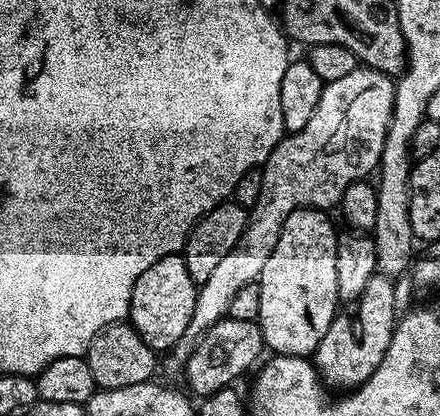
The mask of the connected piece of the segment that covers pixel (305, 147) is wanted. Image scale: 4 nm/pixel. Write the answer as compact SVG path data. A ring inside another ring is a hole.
M359 67L348 73L347 76L340 77L339 80L325 84L320 102L316 105L316 113L312 113L308 125L304 125L304 129L299 131L289 132L278 142L276 149L272 149L272 153L260 168L259 200L249 212L244 233L238 244L228 253L228 257L223 257L217 263L216 269L208 276L208 281L204 281L199 286L196 297L196 313L192 313L192 321L188 325L184 337L172 348L172 354L169 356L172 366L181 368L185 364L186 358L194 352L195 342L201 339L202 334L209 327L229 316L232 297L244 285L255 282L262 274L264 261L268 261L272 249L276 249L276 241L280 237L284 221L293 211L299 211L302 207L337 208L344 197L344 189L348 189L348 185L365 180L369 176L366 174L369 171L371 174L377 168L394 108L394 84L391 76L367 67Z

